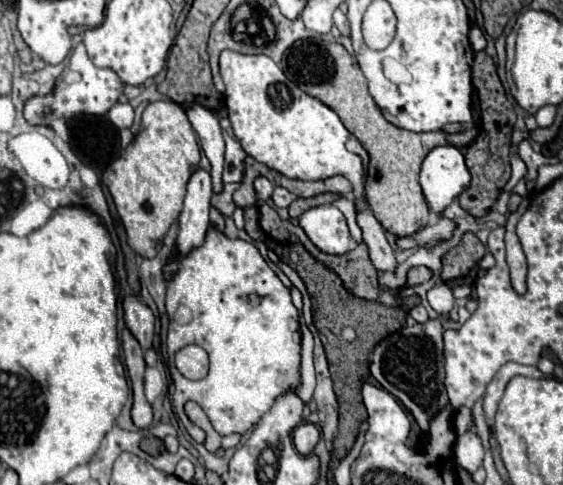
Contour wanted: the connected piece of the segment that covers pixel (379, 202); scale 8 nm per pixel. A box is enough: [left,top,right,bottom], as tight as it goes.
[280,37,460,237]

